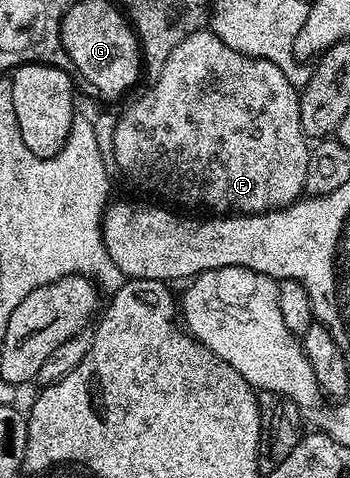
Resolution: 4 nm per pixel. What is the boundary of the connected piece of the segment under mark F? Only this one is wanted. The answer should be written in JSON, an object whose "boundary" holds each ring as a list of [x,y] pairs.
{"boundary":[[[204,29],[193,33],[189,37],[185,37],[185,41],[181,41],[181,45],[177,45],[177,49],[173,49],[173,53],[169,53],[169,61],[165,61],[165,65],[161,69],[161,77],[157,77],[151,84],[151,88],[144,93],[140,99],[135,99],[123,111],[123,116],[115,123],[115,132],[111,135],[111,151],[115,154],[115,163],[136,183],[139,187],[144,187],[147,191],[156,191],[160,195],[160,200],[166,201],[168,204],[174,205],[179,209],[191,209],[187,207],[208,207],[211,213],[238,213],[241,215],[259,215],[262,211],[277,211],[281,207],[288,207],[290,203],[295,202],[304,194],[303,186],[305,185],[305,169],[309,169],[309,157],[312,148],[309,146],[309,140],[303,134],[303,126],[301,125],[301,109],[299,108],[299,91],[296,84],[289,81],[289,77],[285,77],[283,70],[277,65],[273,65],[267,59],[256,59],[253,55],[242,55],[237,53],[237,49],[229,49],[229,45],[225,45],[225,41],[221,41],[221,37],[217,37],[214,31]]]}

